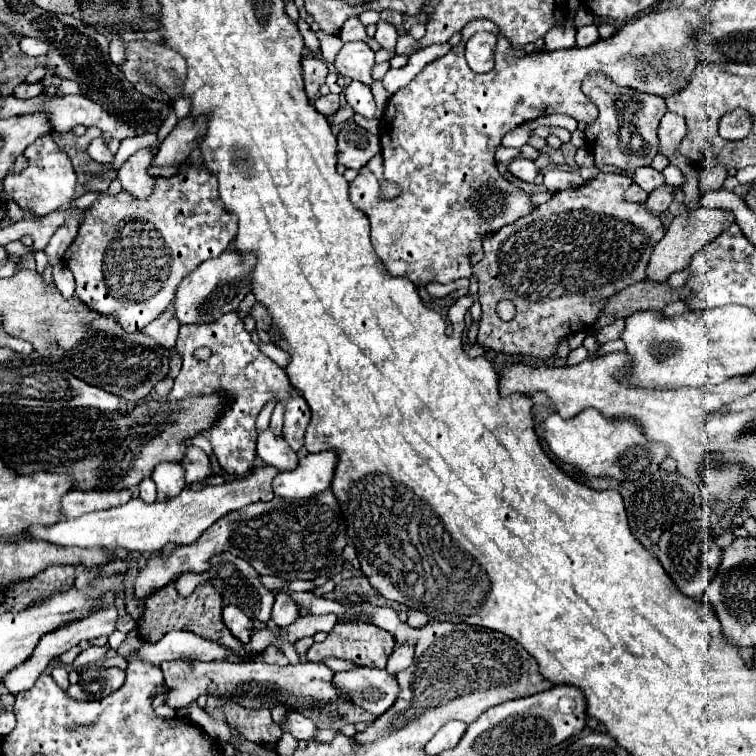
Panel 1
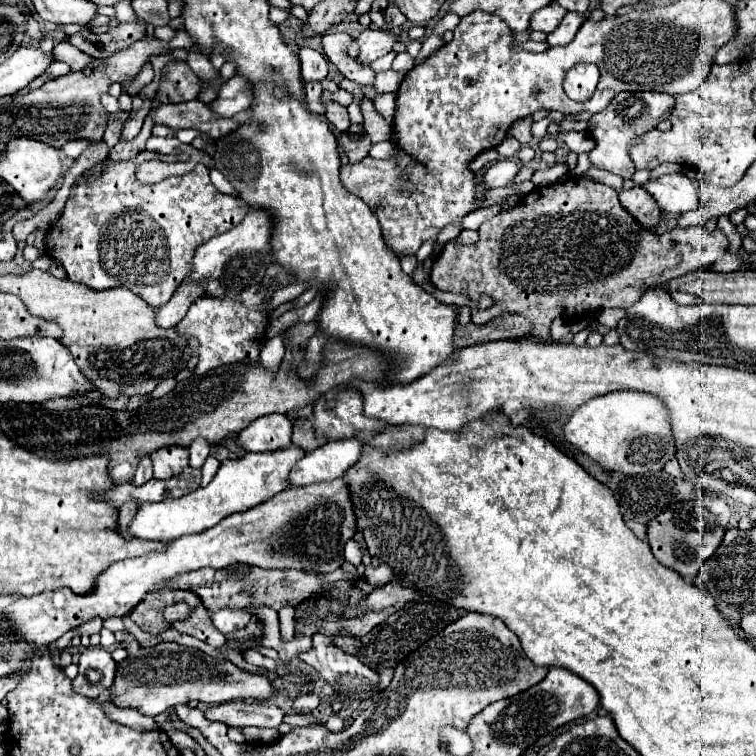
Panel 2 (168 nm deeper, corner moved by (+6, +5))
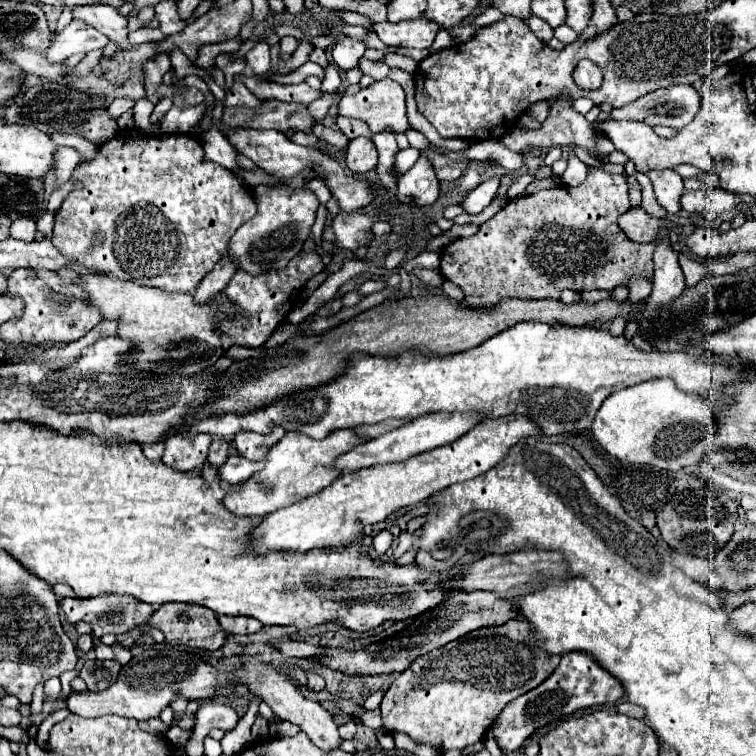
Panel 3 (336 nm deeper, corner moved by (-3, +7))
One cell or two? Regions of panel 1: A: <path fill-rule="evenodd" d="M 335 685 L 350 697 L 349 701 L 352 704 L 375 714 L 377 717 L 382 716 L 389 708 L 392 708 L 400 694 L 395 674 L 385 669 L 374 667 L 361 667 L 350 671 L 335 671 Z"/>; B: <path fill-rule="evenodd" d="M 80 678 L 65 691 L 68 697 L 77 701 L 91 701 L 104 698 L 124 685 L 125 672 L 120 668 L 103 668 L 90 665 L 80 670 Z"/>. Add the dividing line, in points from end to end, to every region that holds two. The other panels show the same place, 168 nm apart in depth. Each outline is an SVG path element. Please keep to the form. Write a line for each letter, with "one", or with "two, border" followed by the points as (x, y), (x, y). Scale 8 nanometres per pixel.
A: one
B: one

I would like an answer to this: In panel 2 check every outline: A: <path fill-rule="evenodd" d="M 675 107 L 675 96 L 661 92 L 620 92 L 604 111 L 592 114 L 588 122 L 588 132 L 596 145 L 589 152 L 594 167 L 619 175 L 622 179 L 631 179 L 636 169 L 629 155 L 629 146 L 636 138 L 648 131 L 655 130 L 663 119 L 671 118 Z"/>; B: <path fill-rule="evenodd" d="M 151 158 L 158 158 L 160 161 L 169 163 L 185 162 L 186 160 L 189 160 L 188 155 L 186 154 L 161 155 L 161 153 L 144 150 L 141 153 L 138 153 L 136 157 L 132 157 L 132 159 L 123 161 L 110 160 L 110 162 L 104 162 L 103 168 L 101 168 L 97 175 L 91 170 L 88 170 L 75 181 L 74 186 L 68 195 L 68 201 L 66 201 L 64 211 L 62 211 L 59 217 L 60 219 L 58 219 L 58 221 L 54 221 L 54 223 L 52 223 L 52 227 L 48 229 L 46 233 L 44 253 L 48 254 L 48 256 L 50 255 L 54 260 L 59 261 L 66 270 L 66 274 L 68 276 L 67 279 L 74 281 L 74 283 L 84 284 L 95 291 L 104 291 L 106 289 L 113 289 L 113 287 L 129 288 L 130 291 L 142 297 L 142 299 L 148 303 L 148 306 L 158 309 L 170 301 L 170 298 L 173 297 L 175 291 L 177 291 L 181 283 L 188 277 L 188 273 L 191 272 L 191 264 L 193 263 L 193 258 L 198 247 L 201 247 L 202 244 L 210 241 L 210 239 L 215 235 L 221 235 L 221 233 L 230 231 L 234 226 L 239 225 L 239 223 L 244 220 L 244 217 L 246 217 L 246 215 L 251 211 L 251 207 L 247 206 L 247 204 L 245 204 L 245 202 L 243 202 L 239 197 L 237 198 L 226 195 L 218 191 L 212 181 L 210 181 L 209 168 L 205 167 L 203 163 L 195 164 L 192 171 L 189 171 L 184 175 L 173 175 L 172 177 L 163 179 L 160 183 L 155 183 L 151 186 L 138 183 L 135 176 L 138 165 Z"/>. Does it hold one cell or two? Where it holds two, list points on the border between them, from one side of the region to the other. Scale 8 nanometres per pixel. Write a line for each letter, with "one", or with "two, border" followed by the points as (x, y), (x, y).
A: one
B: one

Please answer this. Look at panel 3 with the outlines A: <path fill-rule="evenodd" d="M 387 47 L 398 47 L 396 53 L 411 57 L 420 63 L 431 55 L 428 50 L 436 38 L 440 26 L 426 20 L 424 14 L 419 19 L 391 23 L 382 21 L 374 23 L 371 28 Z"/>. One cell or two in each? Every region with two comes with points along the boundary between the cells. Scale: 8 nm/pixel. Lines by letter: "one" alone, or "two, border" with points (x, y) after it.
A: two, border (398, 48), (401, 46), (427, 49)

